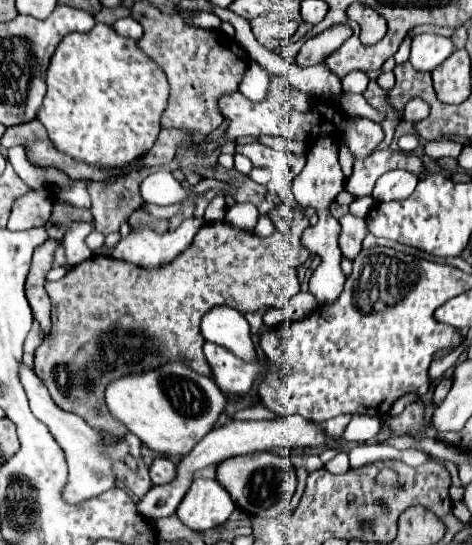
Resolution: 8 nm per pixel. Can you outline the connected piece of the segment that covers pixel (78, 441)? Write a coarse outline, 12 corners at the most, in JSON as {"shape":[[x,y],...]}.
{"shape":[[24,362],[20,382],[34,416],[66,454],[66,502],[116,484],[102,434],[58,408]]}

